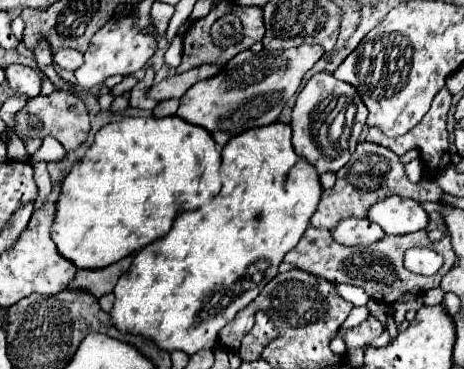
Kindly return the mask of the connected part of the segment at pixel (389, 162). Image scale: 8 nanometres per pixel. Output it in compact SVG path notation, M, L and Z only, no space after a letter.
M361 141L357 145L357 151L351 155L349 163L343 165L337 171L337 183L333 189L327 189L323 193L323 199L319 203L319 211L311 217L311 225L317 229L335 229L341 219L349 217L367 217L369 209L391 197L391 195L401 195L401 197L417 197L419 201L439 201L441 199L441 187L435 181L419 181L411 183L407 179L405 167L401 163L401 157L393 153L387 147L381 147L379 143L371 141Z

